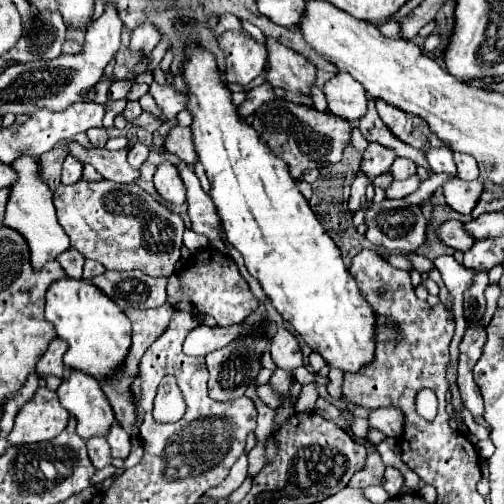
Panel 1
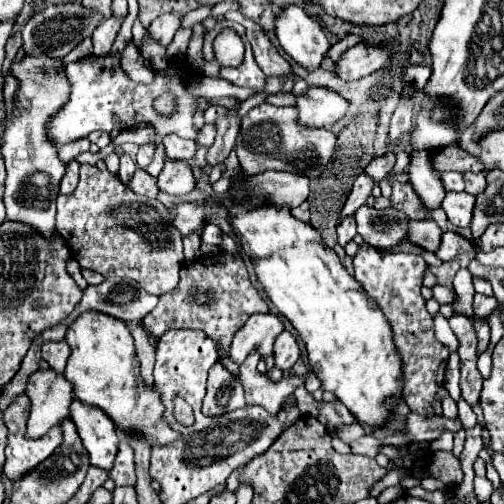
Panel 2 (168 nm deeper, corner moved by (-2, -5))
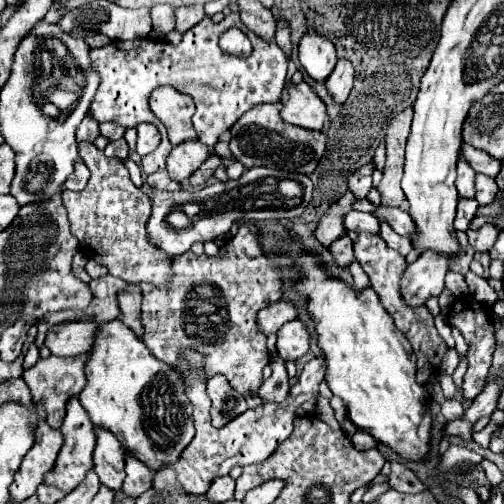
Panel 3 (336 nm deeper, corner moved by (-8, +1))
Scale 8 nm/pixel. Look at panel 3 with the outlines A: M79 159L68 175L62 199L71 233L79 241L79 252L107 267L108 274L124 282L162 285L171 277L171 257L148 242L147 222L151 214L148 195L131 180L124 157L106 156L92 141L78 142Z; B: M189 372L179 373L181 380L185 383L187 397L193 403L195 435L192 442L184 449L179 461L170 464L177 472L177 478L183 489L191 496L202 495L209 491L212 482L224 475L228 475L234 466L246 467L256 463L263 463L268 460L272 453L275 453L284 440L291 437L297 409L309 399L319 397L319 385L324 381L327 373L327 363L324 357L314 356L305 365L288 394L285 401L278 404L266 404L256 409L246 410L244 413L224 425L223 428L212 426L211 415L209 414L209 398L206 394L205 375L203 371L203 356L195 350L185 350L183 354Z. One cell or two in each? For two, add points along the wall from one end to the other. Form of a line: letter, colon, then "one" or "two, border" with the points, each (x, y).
A: two, border (79, 159), (85, 164), (89, 172), (87, 183), (79, 191), (64, 189)
B: one

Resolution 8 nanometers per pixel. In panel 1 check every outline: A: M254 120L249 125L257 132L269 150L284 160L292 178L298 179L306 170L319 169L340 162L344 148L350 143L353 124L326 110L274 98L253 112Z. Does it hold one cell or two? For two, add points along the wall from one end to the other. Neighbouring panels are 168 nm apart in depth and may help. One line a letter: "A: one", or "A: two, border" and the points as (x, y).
A: one

